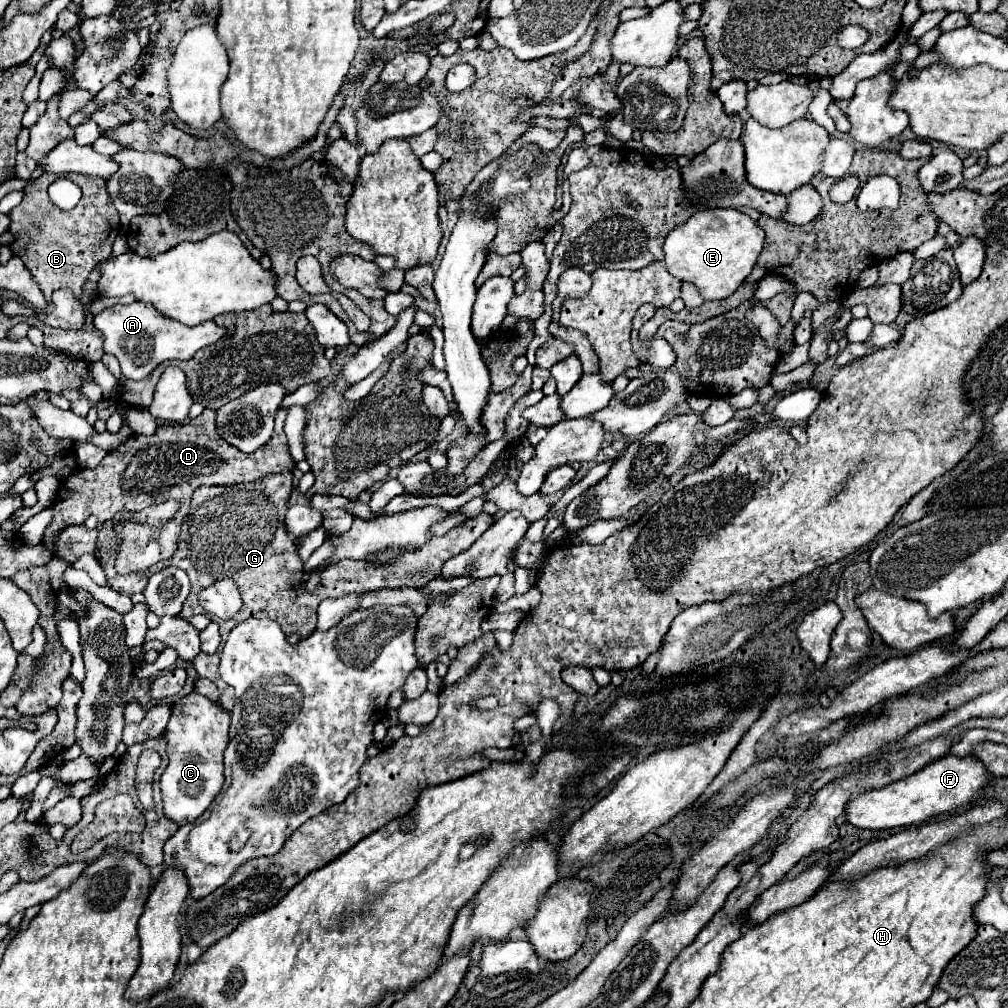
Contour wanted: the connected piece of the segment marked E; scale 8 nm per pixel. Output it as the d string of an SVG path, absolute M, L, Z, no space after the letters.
M702 209L696 211L686 223L680 223L666 235L664 261L674 277L678 277L680 281L694 283L706 301L716 301L730 297L742 285L742 281L752 273L758 255L762 251L762 245L764 245L764 231L748 215L740 213L738 209Z

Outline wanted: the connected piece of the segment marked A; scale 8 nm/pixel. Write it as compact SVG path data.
M138 301L130 305L114 305L110 309L104 309L94 317L94 327L100 331L104 339L104 351L116 355L122 367L122 375L134 381L148 377L164 361L192 359L198 349L216 343L226 331L224 327L218 327L214 321L200 323L196 327L186 327L178 321L158 315L154 307L146 307L146 303Z

